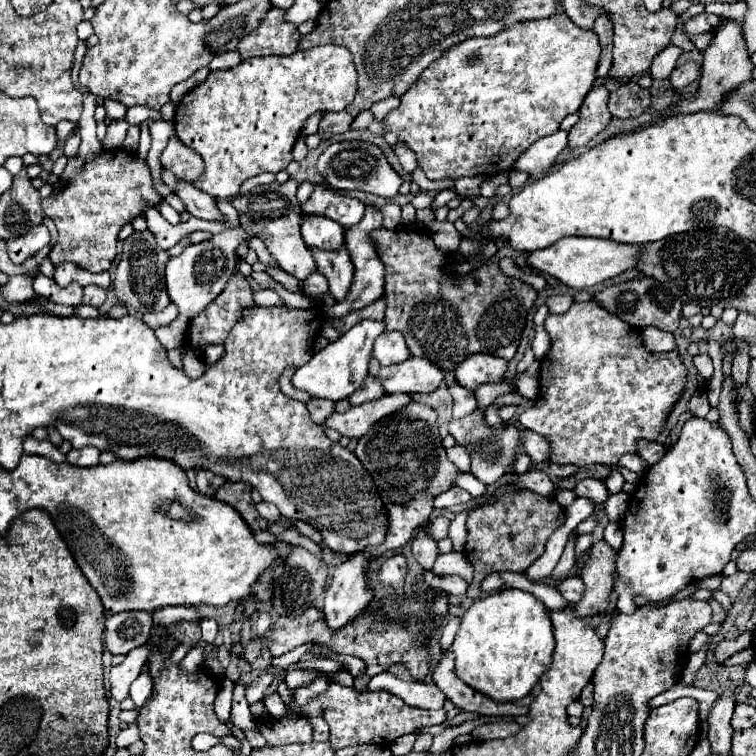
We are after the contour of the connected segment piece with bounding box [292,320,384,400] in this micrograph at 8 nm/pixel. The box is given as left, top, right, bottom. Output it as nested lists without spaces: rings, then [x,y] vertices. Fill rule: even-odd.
[[[362,320],[354,328],[350,328],[338,342],[328,344],[320,352],[312,356],[312,360],[304,366],[300,366],[292,378],[294,388],[308,392],[316,398],[328,398],[328,400],[342,400],[348,398],[354,390],[360,388],[362,380],[368,374],[368,360],[374,346],[374,340],[378,334],[384,332],[384,322],[374,320]]]

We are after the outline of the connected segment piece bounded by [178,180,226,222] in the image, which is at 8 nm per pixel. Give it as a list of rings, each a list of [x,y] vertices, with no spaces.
[[[180,180],[178,182],[178,196],[184,200],[188,212],[192,216],[204,218],[204,220],[226,220],[224,214],[216,208],[216,200],[210,198],[206,192],[194,188],[190,182]]]

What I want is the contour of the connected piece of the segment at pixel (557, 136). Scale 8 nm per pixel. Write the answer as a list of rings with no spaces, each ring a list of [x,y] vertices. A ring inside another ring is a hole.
[[[558,130],[550,136],[540,138],[534,142],[514,164],[514,170],[522,170],[532,178],[540,178],[552,168],[556,156],[566,148],[568,144],[568,132]]]

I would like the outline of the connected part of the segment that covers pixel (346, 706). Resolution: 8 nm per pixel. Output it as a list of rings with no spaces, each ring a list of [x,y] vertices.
[[[330,684],[324,694],[320,694],[316,700],[302,708],[302,714],[308,718],[318,716],[320,712],[324,714],[324,720],[330,726],[332,748],[346,748],[358,744],[390,746],[398,736],[412,734],[414,728],[442,724],[446,720],[446,710],[428,712],[422,708],[406,706],[406,702],[402,702],[396,694],[385,691],[359,693],[354,692],[354,688],[346,688],[342,684]]]

